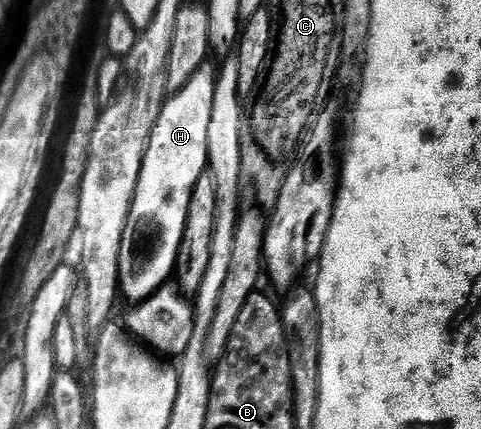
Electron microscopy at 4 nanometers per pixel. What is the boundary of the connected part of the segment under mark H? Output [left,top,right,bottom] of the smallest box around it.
[119,64,216,302]

